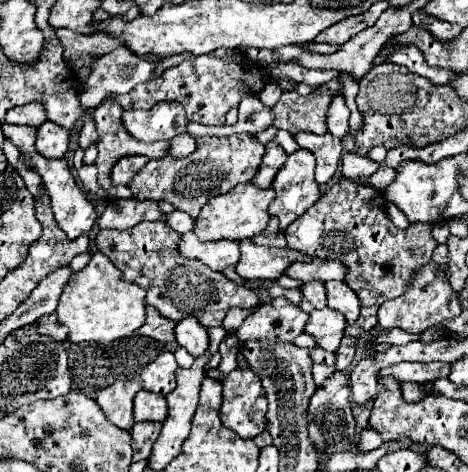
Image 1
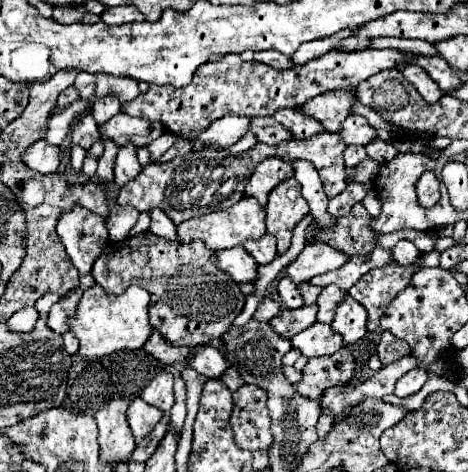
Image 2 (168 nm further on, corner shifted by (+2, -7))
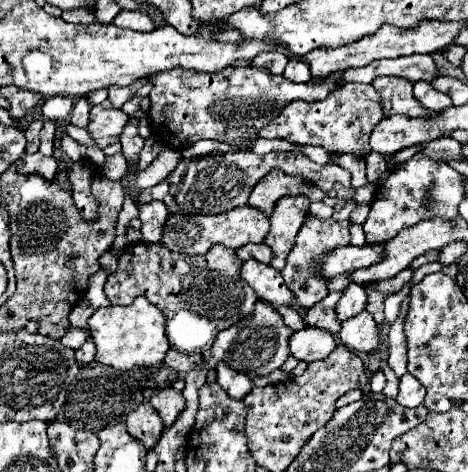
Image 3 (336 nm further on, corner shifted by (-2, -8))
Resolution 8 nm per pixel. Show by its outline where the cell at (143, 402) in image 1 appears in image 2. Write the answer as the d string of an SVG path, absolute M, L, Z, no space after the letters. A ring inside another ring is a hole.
M141 397L133 399L127 409L127 421L135 439L143 439L149 431L153 431L153 427L161 421L161 417L163 411L157 411L157 407L145 403Z

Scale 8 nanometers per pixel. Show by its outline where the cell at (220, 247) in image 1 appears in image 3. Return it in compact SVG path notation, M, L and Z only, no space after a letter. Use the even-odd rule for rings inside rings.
M257 260L243 262L241 278L255 290L259 300L275 304L275 306L293 306L293 292L285 286L281 272L271 268L269 264L261 264Z

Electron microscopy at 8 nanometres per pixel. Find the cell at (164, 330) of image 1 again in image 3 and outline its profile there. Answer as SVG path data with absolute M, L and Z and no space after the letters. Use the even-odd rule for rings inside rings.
M169 350L167 358L165 358L165 366L177 370L177 372L189 372L197 366L203 364L203 356L201 354L181 354L177 350Z

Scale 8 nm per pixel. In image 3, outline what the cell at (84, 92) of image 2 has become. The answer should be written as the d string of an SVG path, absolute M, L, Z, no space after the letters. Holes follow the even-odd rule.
M103 102L103 104L91 108L87 132L95 140L97 148L103 150L105 146L119 142L119 136L121 136L127 120L129 120L129 116L121 108L113 108L109 102Z

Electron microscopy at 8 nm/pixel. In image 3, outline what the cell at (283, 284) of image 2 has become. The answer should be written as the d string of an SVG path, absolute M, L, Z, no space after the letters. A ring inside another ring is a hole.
M306 217L299 236L297 236L297 242L293 246L293 250L289 252L289 258L287 258L287 264L285 268L281 270L281 276L287 284L287 288L295 294L295 300L299 304L299 308L311 308L313 304L317 304L319 300L323 300L329 290L327 290L327 278L321 278L317 280L317 268L319 262L321 262L321 254L323 252L329 252L337 246L347 246L349 244L349 227L350 220L337 221L333 218L319 219Z

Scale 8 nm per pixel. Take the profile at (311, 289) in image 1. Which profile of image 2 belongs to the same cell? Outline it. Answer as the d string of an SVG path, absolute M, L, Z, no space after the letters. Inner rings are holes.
M327 285L321 289L319 297L317 297L317 321L321 323L331 323L333 321L333 315L335 315L335 307L341 303L345 291L341 291L339 287L333 287L333 285Z

